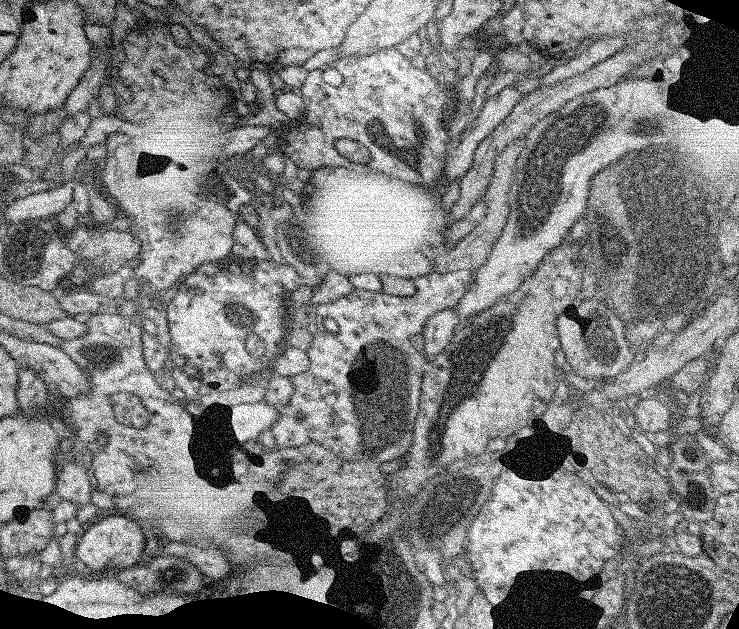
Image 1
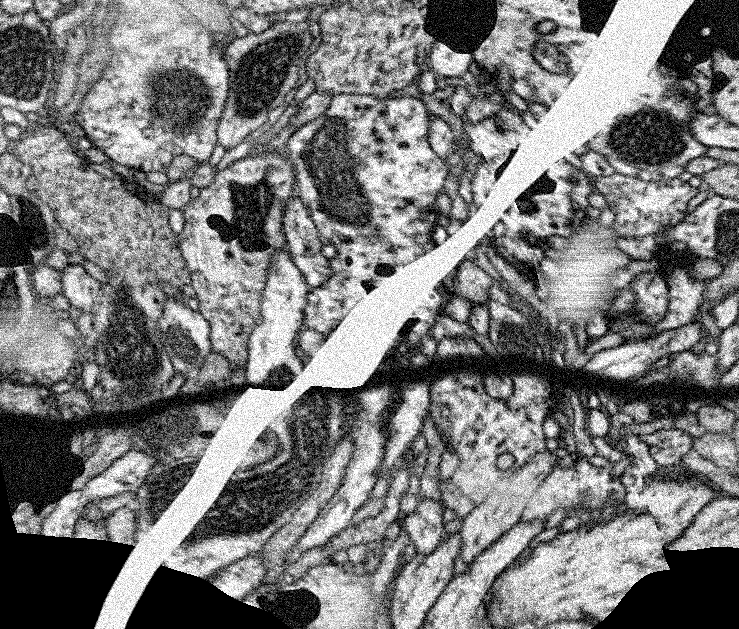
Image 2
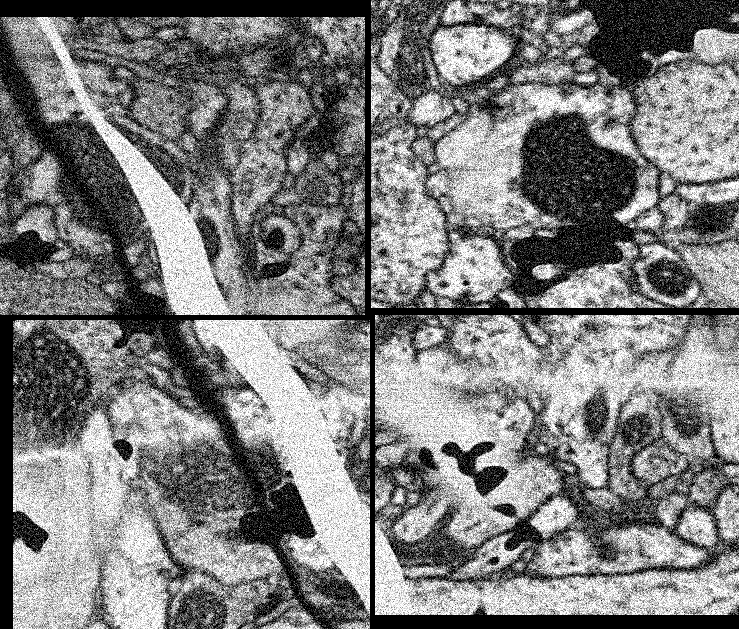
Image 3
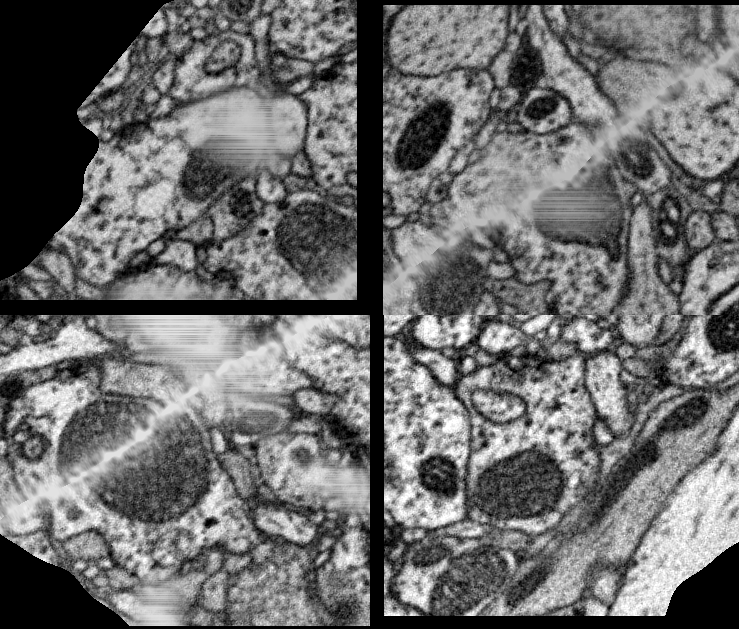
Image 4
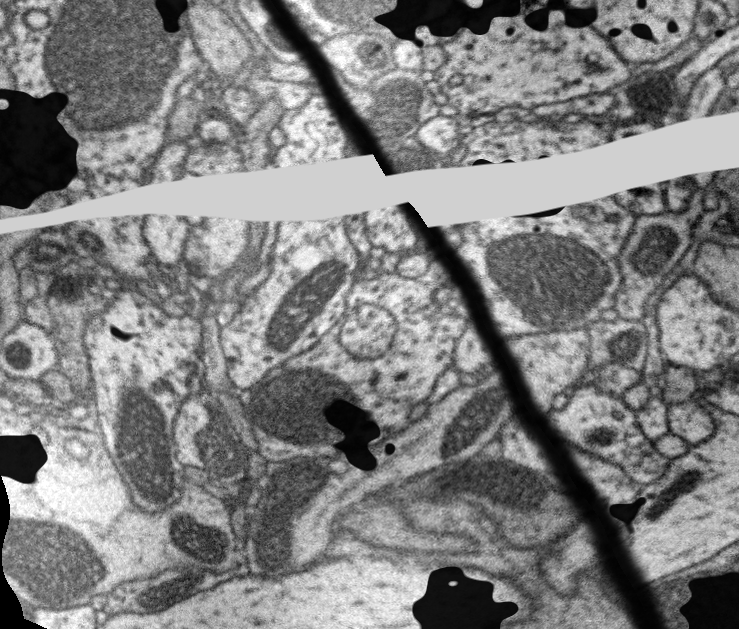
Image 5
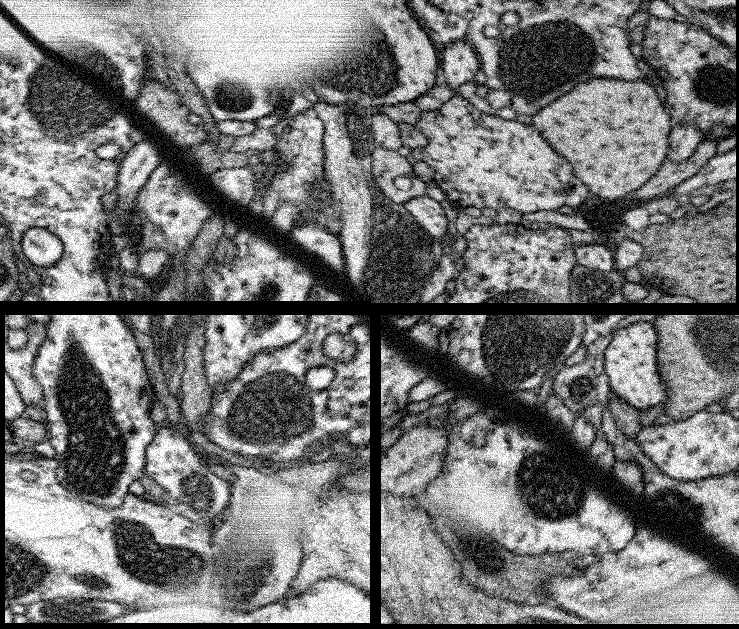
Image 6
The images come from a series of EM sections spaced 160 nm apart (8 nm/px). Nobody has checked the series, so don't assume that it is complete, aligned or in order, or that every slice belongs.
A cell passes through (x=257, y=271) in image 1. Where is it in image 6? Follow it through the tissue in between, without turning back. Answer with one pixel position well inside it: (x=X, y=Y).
(x=428, y=212)

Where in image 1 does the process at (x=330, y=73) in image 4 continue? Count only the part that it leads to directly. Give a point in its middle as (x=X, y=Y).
(x=173, y=445)

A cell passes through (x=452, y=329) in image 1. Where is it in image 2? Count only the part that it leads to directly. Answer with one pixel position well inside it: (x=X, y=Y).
(x=301, y=243)

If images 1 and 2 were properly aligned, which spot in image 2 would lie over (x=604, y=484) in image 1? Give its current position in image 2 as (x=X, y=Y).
(x=108, y=168)

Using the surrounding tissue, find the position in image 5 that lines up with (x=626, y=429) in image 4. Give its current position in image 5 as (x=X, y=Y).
(x=453, y=443)

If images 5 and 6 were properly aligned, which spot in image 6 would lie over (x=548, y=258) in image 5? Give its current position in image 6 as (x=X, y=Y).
(x=531, y=320)

